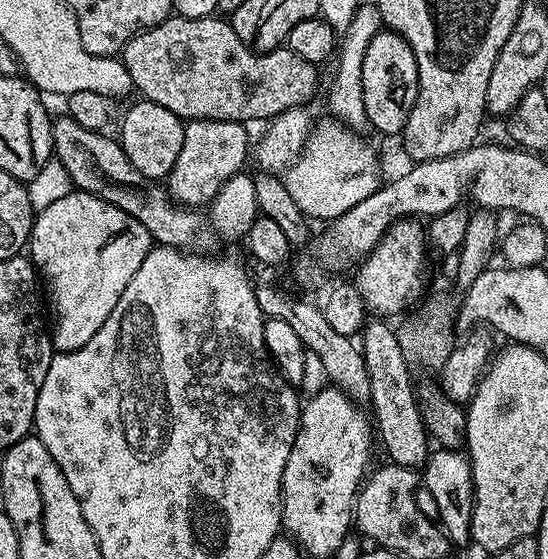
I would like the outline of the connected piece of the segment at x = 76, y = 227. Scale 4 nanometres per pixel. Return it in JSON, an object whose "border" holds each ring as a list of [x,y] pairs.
{"border":[[[71,190],[67,197],[36,212],[27,255],[43,273],[48,302],[53,302],[57,314],[57,324],[51,327],[57,351],[79,349],[99,333],[103,321],[111,317],[111,309],[119,305],[123,289],[127,289],[154,246],[153,238],[135,217],[86,191]]]}

